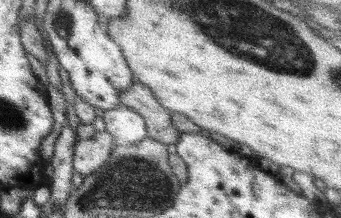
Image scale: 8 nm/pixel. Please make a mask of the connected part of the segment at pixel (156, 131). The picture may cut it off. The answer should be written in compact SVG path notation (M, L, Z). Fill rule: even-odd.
M133 82L120 91L119 103L139 112L146 121L146 132L151 139L167 146L177 143L182 132L172 126L170 111L157 101L149 87Z

